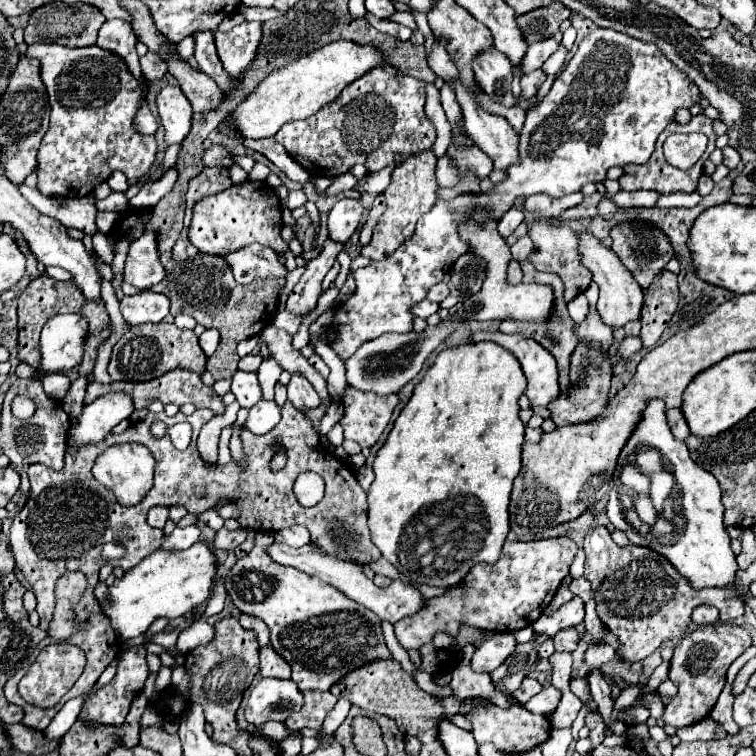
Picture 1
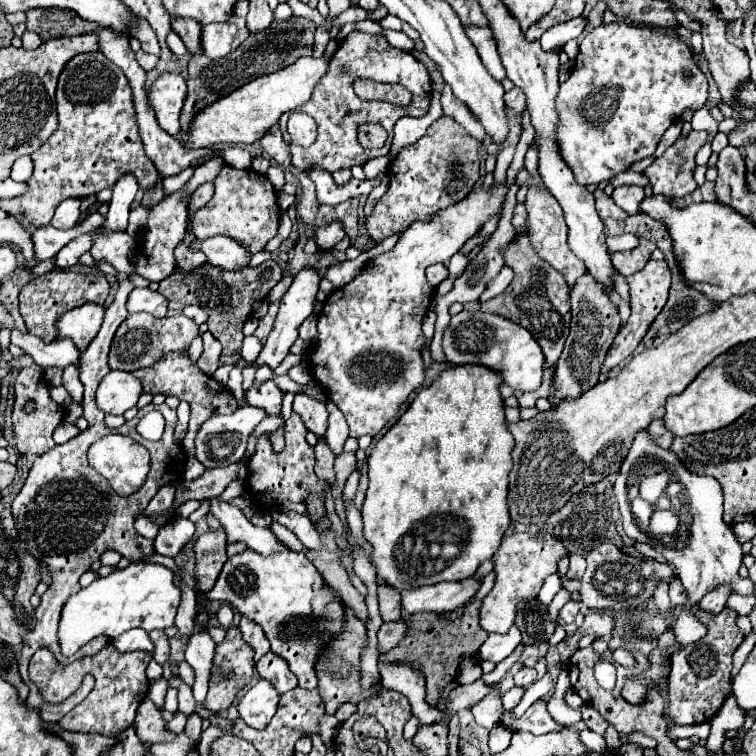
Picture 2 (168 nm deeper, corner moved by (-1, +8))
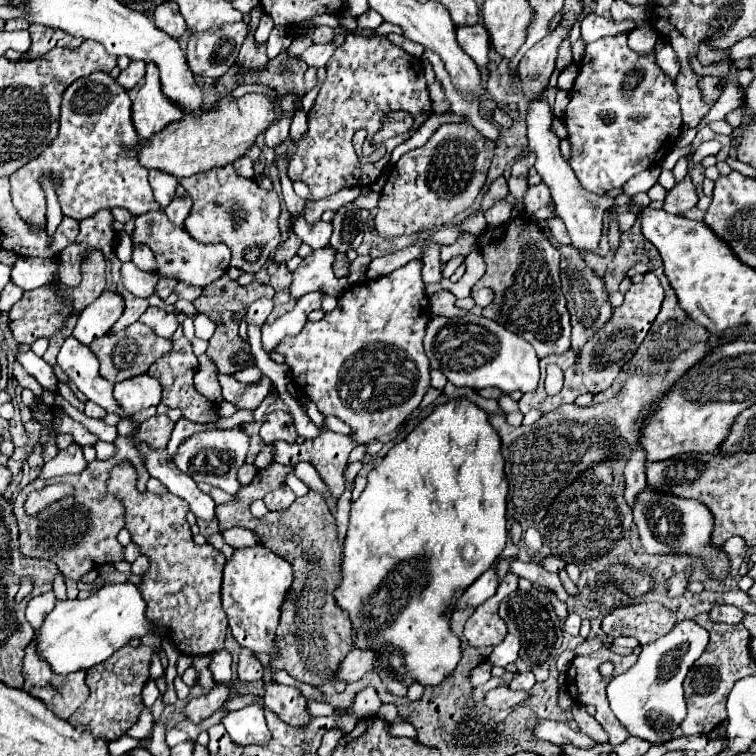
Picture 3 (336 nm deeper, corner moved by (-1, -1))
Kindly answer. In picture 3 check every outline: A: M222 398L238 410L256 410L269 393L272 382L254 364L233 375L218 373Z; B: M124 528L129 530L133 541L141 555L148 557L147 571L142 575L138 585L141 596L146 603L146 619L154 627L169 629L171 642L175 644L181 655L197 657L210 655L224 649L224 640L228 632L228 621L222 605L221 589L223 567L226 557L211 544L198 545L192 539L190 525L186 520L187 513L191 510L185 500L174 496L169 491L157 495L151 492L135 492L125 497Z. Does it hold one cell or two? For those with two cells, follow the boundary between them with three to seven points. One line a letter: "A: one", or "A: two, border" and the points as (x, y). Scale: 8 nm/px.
A: two, border (263, 375), (260, 379), (251, 383), (244, 383), (232, 376)
B: one

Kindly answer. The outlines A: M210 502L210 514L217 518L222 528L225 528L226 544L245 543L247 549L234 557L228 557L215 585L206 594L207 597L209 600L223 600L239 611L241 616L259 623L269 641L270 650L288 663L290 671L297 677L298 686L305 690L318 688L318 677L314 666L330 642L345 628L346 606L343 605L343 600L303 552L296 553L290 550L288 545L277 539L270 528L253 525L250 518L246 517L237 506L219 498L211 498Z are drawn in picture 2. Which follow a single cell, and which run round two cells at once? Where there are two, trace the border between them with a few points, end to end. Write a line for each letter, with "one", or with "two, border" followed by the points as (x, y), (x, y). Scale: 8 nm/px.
A: two, border (247, 548), (252, 548), (261, 554), (275, 554), (278, 551), (290, 550)

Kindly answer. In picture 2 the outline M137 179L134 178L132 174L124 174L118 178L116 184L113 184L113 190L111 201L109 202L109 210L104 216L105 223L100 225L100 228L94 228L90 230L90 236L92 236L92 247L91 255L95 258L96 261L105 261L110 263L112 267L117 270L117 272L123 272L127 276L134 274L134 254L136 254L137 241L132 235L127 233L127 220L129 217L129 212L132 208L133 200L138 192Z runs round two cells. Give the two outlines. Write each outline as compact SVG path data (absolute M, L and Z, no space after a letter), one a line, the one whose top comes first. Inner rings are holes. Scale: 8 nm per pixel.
M124 174L118 178L116 184L113 184L113 197L109 202L109 210L104 216L105 223L100 225L101 230L126 231L131 205L139 188L137 179L132 174Z
M101 228L90 230L92 236L91 255L96 261L110 263L117 272L127 276L134 274L134 254L137 241L126 231L106 232Z

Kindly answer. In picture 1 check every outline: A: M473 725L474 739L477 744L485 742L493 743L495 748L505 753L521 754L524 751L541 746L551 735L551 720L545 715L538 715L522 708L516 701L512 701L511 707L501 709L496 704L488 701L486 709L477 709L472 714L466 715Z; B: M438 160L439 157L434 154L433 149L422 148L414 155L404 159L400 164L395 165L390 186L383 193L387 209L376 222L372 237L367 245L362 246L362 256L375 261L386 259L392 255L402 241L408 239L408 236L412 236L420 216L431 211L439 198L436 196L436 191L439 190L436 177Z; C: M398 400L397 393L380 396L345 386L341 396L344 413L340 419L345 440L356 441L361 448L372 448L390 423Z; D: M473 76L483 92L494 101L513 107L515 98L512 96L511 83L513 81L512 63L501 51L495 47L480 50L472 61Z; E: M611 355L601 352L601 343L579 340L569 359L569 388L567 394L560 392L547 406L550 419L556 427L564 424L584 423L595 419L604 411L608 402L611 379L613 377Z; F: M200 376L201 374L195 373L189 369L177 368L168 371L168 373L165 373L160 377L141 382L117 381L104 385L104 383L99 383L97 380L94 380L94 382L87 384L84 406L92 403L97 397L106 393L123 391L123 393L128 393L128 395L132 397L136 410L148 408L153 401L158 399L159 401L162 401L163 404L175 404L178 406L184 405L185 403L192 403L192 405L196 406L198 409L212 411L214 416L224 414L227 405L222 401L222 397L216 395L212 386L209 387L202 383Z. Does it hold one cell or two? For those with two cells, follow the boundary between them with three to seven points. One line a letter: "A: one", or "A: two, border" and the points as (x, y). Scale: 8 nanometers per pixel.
A: one
B: one
C: one
D: one
E: one
F: one

